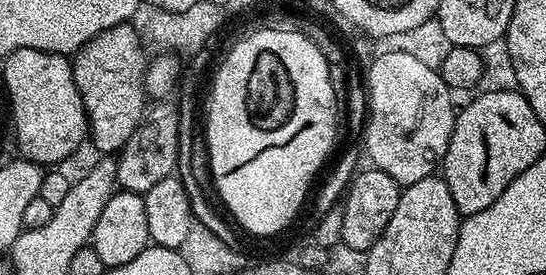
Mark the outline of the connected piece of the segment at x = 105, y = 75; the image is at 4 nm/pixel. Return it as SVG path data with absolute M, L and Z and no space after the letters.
M130 24L108 28L73 55L74 83L86 109L88 138L102 156L117 155L139 126L148 110L146 97L146 67L148 54L140 36Z

